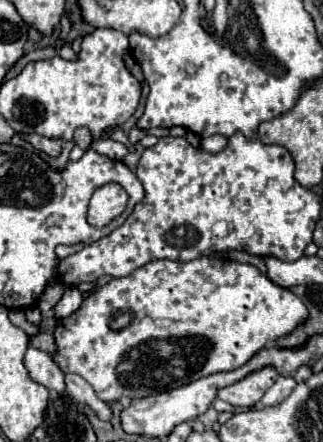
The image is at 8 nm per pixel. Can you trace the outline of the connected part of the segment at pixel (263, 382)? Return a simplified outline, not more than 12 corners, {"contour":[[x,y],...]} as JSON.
{"contour":[[274,367],[218,389],[236,407],[252,407],[274,385]]}

